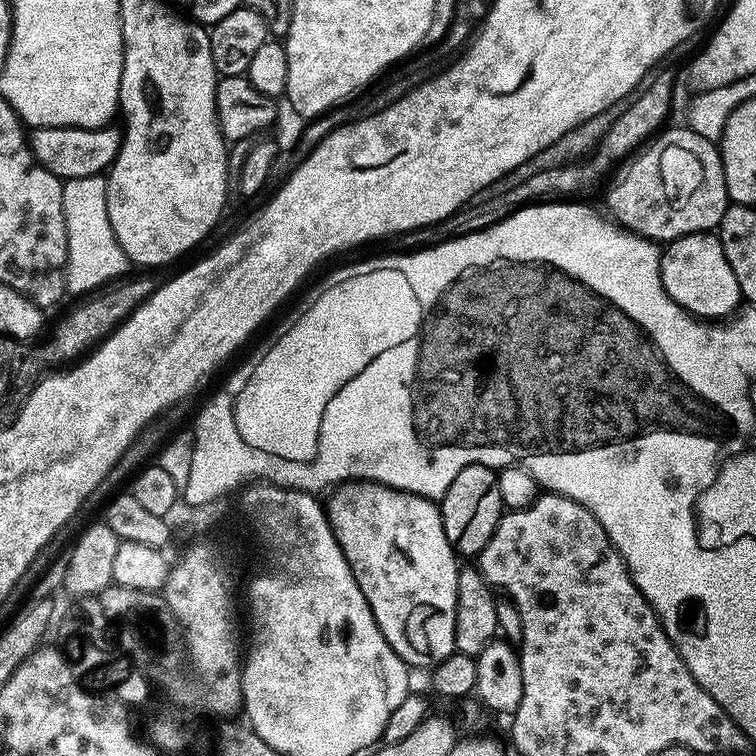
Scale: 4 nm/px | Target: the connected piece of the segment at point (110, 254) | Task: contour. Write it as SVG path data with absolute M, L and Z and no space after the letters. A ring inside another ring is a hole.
M101 174L86 178L70 178L63 181L63 185L62 210L68 239L68 263L64 282L69 293L92 294L119 281L127 273L124 271L130 268L129 258L114 234L114 226L110 226L108 177Z

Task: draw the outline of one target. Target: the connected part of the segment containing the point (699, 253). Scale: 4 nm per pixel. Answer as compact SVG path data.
M712 232L686 234L669 243L667 248L660 258L660 277L674 303L685 312L691 312L693 317L708 322L731 317L737 311L736 303L742 300L738 278L734 278L734 270L730 270L730 262L726 262L719 235Z

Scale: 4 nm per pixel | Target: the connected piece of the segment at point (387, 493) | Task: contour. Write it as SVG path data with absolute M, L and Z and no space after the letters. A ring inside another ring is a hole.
M357 480L355 482L345 482L331 489L329 500L326 500L326 511L328 521L332 527L332 533L336 535L338 546L390 646L404 660L404 663L413 669L431 669L433 666L441 664L442 661L456 651L456 574L458 571L457 553L453 552L450 542L446 538L446 530L442 526L440 509L433 501L425 496L415 496L413 492L399 492L396 488L389 488L386 484L374 484L371 480Z

